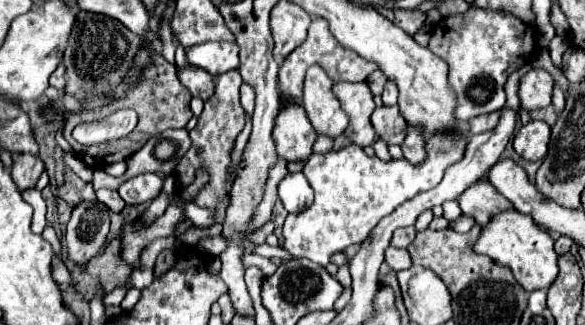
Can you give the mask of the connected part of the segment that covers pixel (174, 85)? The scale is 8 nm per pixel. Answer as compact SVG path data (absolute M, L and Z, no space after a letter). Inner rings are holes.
M150 51L150 67L146 67L146 71L142 71L140 79L126 91L124 97L118 97L118 99L110 99L106 101L106 105L102 107L96 107L96 109L82 109L82 111L76 111L76 113L70 113L66 117L66 127L64 127L64 139L70 143L70 147L74 149L74 155L92 171L96 169L106 169L108 165L112 163L118 163L118 161L126 161L130 155L134 155L140 147L144 147L144 143L154 137L154 135L160 135L162 131L166 129L182 129L186 127L186 123L190 121L192 113L188 115L188 107L190 107L190 93L186 91L186 87L182 87L182 83L178 83L178 77L176 77L176 65L168 63L160 53L156 51ZM124 107L130 107L138 113L138 125L136 129L126 135L124 139L118 139L118 141L110 141L110 143L102 143L102 145L80 145L72 139L72 129L82 123L82 121L88 121L88 119L100 119L100 113L102 117L118 111L118 109L124 109Z

